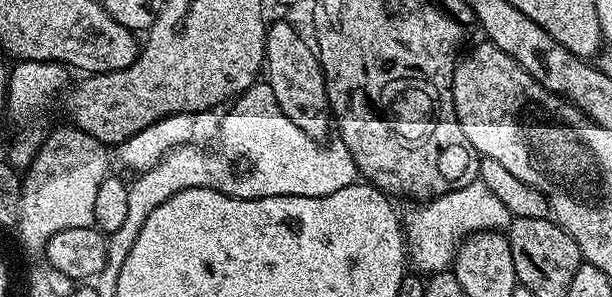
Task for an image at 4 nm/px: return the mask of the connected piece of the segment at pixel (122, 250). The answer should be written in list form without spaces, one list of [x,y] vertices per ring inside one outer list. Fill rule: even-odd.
[[[257,81],[256,91],[237,98],[231,107],[232,111],[226,112],[220,123],[216,147],[200,148],[195,142],[183,144],[127,184],[127,216],[117,230],[106,235],[109,276],[122,273],[122,261],[126,261],[130,249],[134,249],[134,241],[138,241],[146,217],[150,217],[162,201],[174,197],[174,193],[182,193],[182,189],[209,187],[235,199],[279,195],[326,197],[326,193],[338,193],[338,189],[357,182],[358,172],[350,149],[339,141],[323,143],[302,133],[302,129],[282,113],[268,82]]]

